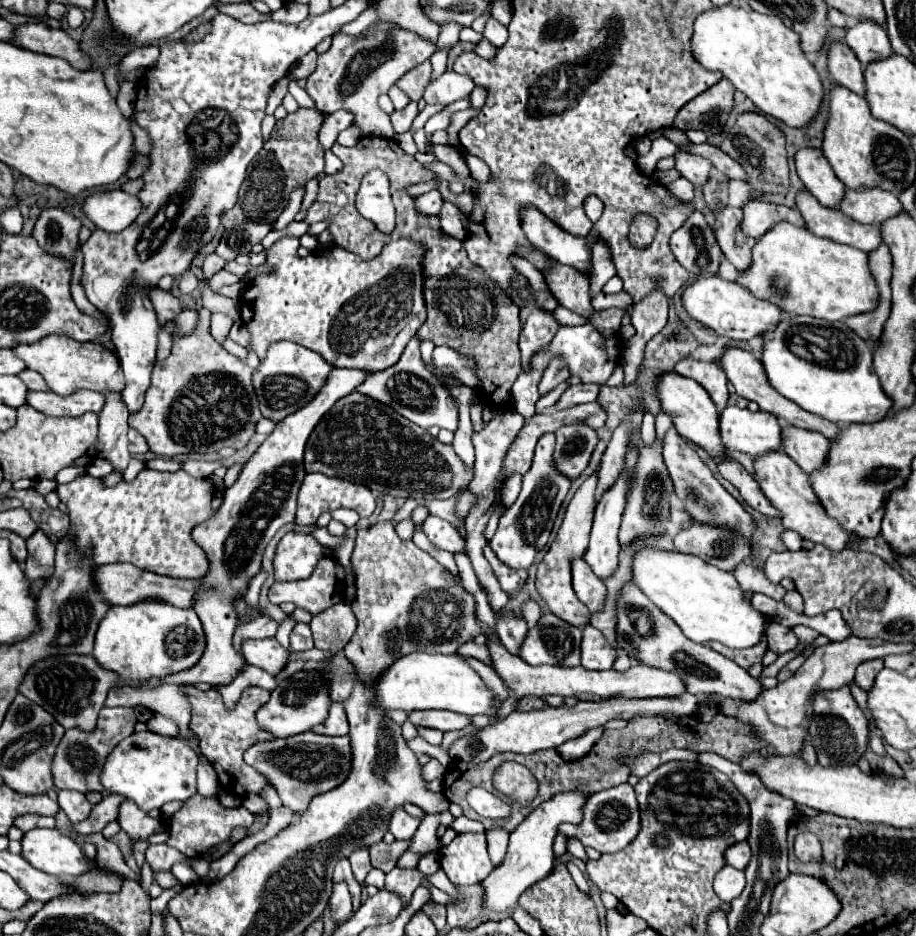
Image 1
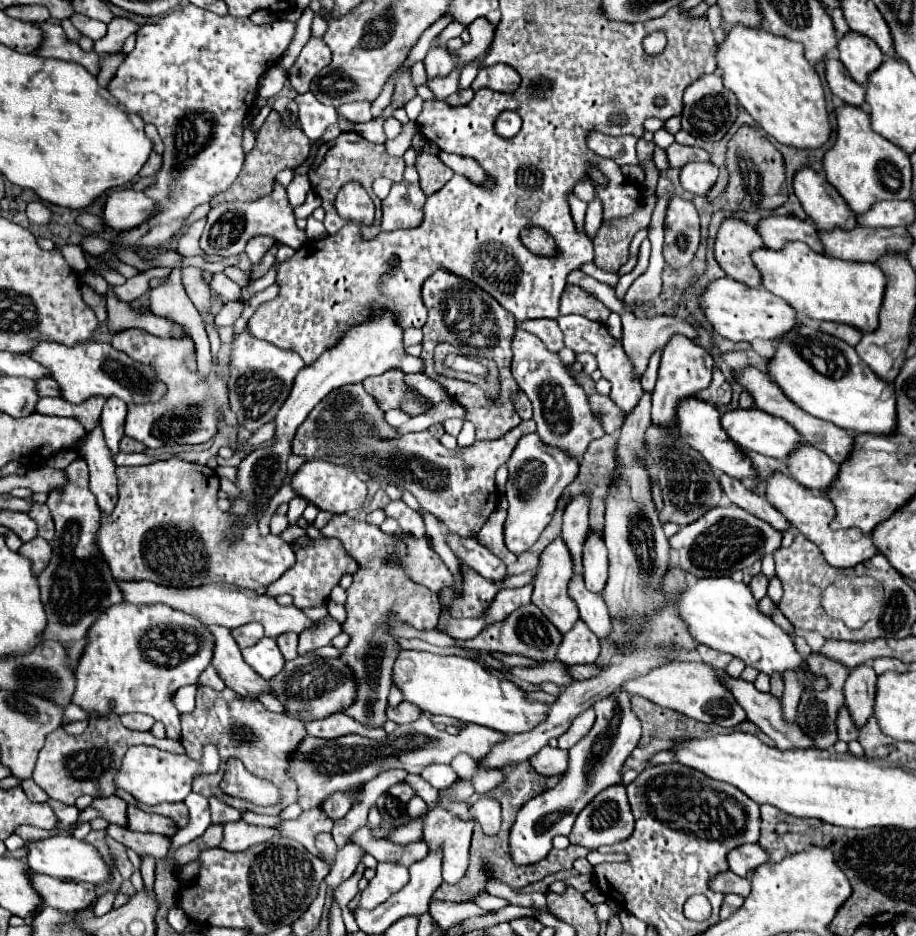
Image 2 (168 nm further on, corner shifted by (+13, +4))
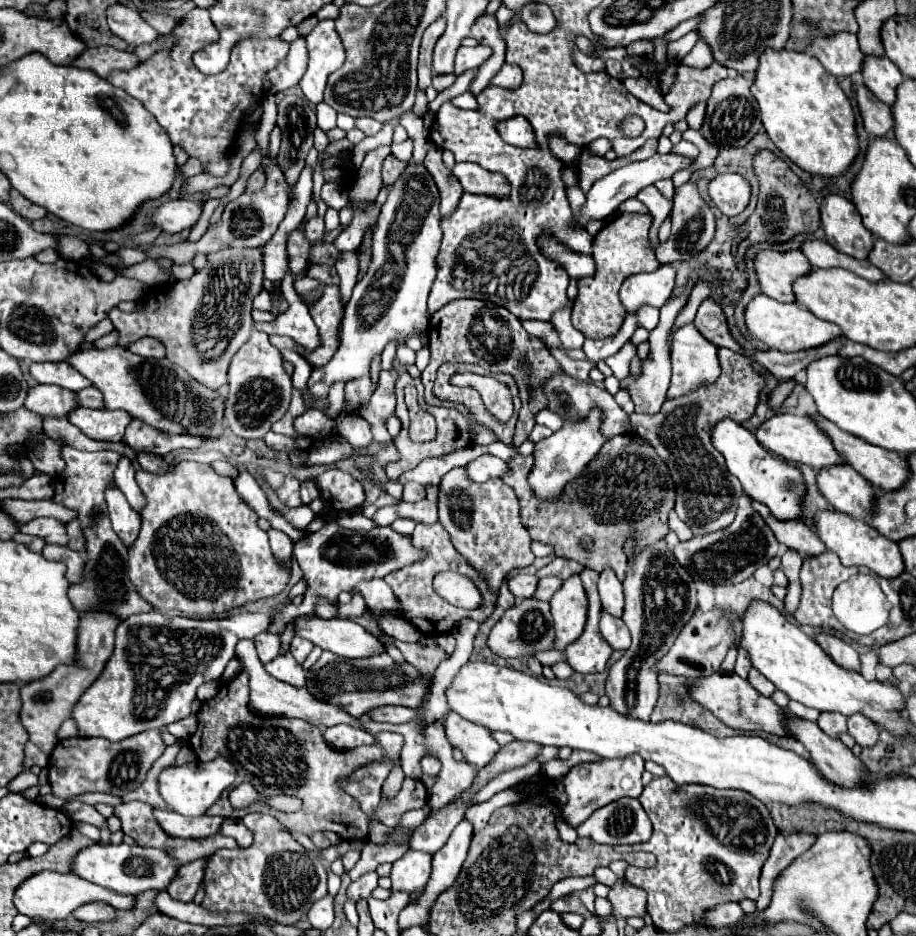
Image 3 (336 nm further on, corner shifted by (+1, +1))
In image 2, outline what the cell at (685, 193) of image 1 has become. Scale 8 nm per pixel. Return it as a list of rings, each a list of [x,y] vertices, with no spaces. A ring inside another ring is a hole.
[[[590,133],[588,147],[592,153],[604,159],[612,159],[618,165],[636,164],[643,168],[636,155],[638,138],[632,135],[622,137],[608,137],[602,133]]]

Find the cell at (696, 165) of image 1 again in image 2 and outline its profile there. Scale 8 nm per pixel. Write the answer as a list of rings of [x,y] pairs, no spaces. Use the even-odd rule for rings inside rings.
[[[688,163],[680,169],[680,183],[686,191],[706,197],[718,179],[718,169],[708,163]]]

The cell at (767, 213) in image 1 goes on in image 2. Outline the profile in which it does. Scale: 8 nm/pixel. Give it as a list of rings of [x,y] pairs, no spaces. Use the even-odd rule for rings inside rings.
[[[788,215],[788,217],[768,217],[768,219],[760,221],[758,233],[764,239],[766,247],[778,249],[778,247],[784,247],[790,241],[802,241],[810,249],[814,249],[822,255],[826,253],[822,241],[818,237],[818,229],[810,219],[800,221],[792,215]]]

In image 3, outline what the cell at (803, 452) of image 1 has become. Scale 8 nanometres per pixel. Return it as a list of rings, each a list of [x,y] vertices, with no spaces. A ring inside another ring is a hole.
[[[832,464],[816,474],[822,496],[840,512],[868,520],[874,508],[874,486],[848,464]]]

